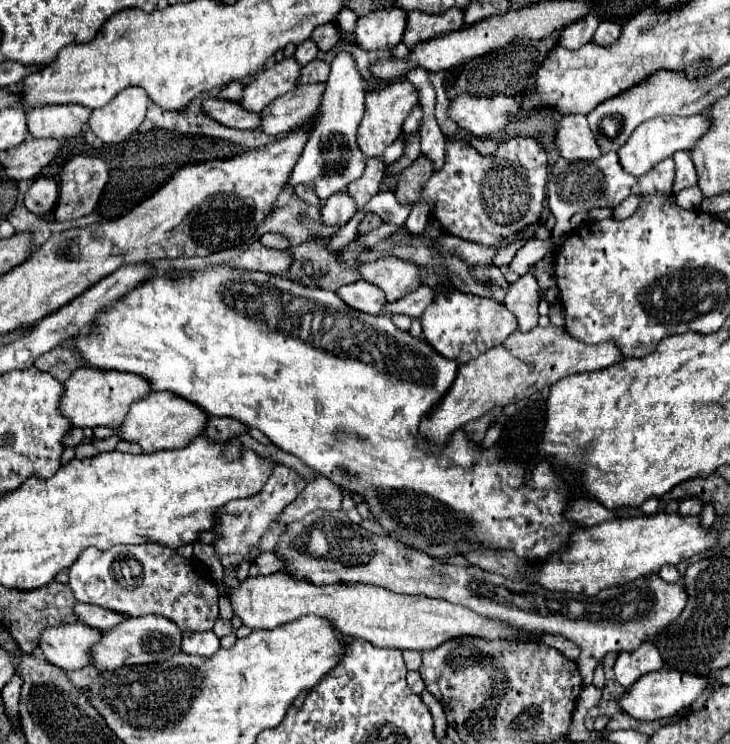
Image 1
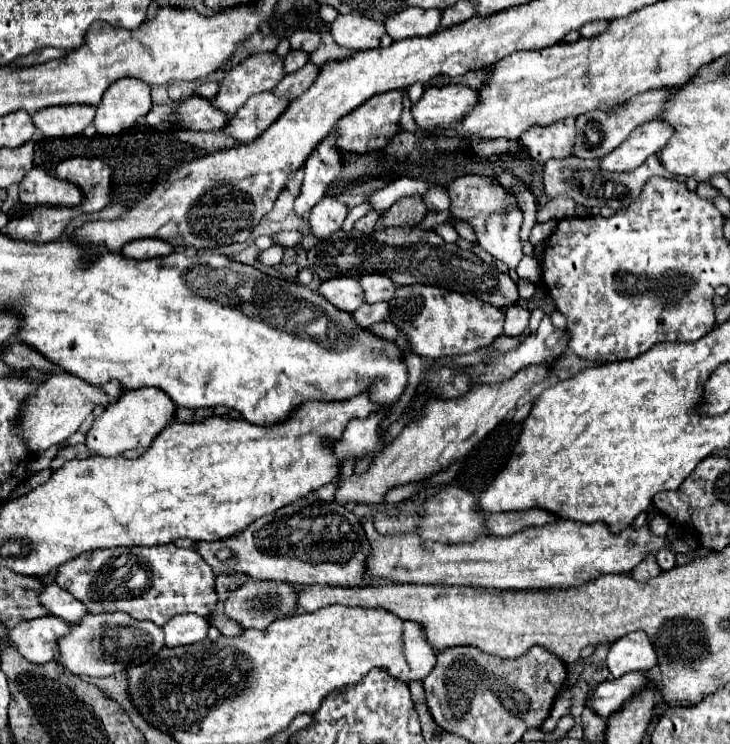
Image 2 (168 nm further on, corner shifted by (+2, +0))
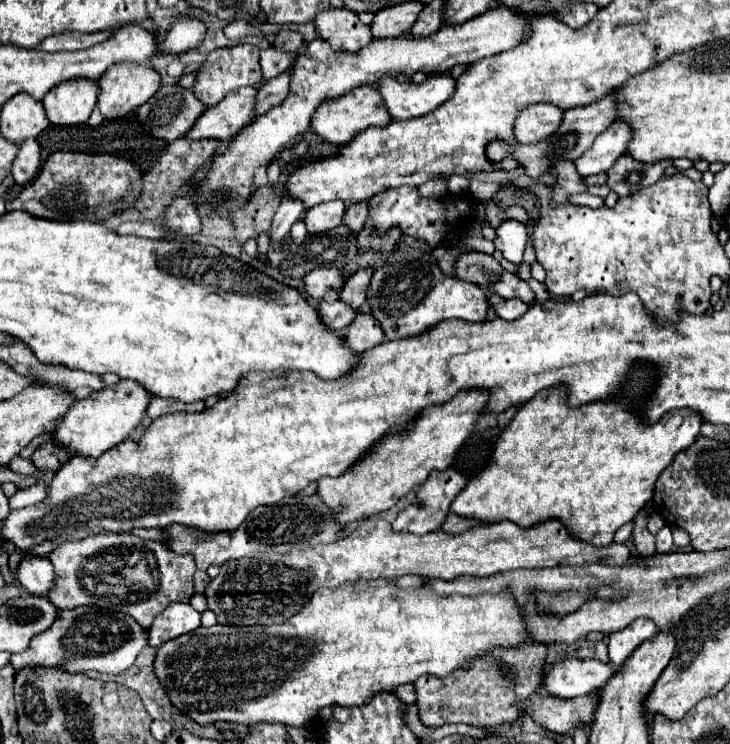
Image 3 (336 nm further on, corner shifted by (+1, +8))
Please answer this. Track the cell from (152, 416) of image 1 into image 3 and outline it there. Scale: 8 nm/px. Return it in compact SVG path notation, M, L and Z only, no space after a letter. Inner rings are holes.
M121 379L117 385L105 387L101 391L91 391L91 395L87 395L85 399L73 401L73 405L67 409L67 417L63 417L59 421L59 425L55 425L53 431L49 431L49 433L51 433L55 445L61 445L63 449L71 451L73 455L99 457L99 455L103 455L103 451L129 439L129 433L145 417L149 399L151 399L151 395L139 383Z

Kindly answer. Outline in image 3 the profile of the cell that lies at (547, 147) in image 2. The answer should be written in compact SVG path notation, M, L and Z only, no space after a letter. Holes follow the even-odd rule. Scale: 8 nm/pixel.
M529 105L529 109L523 109L517 115L517 121L513 125L513 135L519 143L537 143L559 127L563 117L563 111L555 105Z

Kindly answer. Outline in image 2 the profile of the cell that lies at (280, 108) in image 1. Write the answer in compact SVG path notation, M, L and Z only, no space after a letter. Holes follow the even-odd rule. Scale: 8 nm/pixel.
M260 93L250 97L246 105L230 119L226 133L242 143L250 143L264 133L290 105L290 99L276 97L274 93Z

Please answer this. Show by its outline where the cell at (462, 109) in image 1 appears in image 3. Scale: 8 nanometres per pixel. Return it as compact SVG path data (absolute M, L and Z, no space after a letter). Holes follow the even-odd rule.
M431 75L423 83L401 83L395 77L383 77L375 87L393 119L411 119L443 105L455 91L455 79L449 75Z

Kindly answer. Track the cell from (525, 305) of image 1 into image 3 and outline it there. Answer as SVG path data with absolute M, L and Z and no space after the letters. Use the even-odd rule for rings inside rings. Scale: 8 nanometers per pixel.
M493 291L487 293L487 301L489 305L495 309L495 313L505 319L505 321L513 321L517 317L521 317L527 311L527 305L521 299L503 299L503 297L495 297Z

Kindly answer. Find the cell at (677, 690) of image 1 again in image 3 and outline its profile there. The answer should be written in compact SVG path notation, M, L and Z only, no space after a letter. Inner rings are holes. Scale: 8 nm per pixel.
M563 657L557 663L543 665L543 687L557 697L579 697L603 685L613 677L615 665L597 659Z

